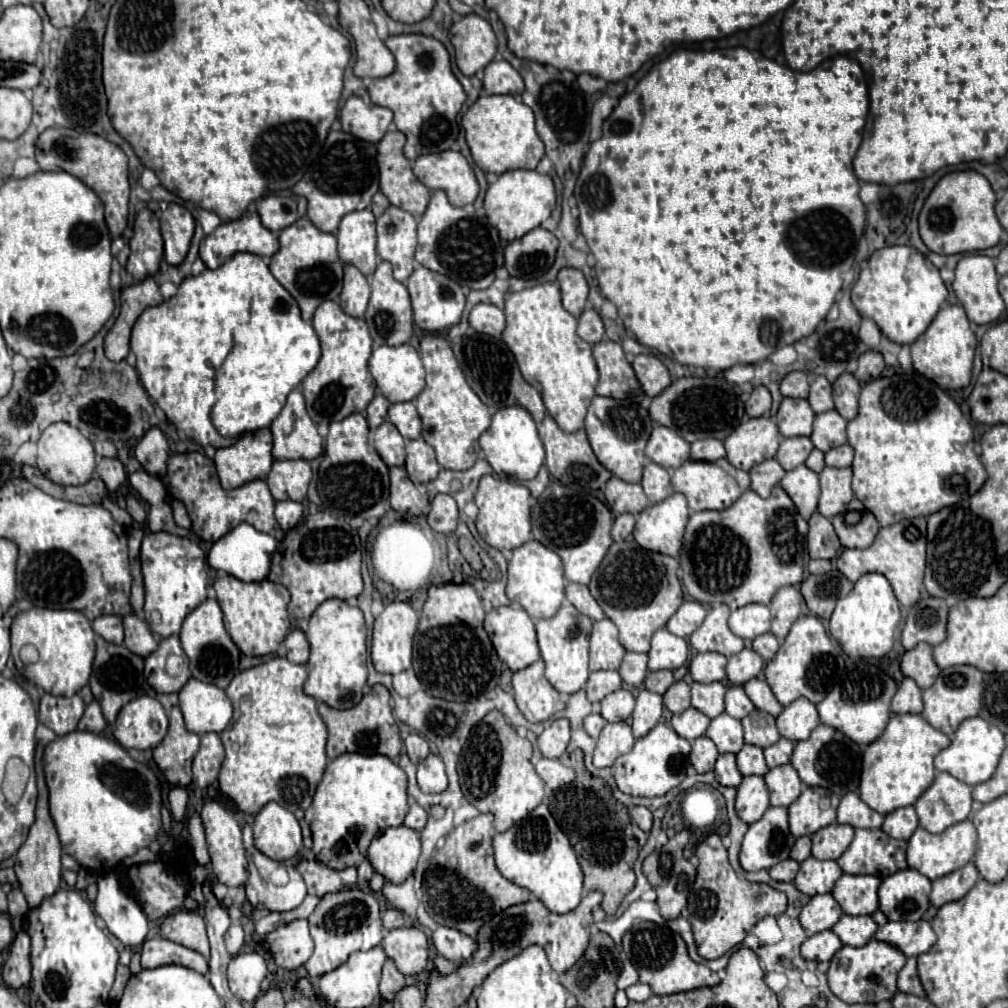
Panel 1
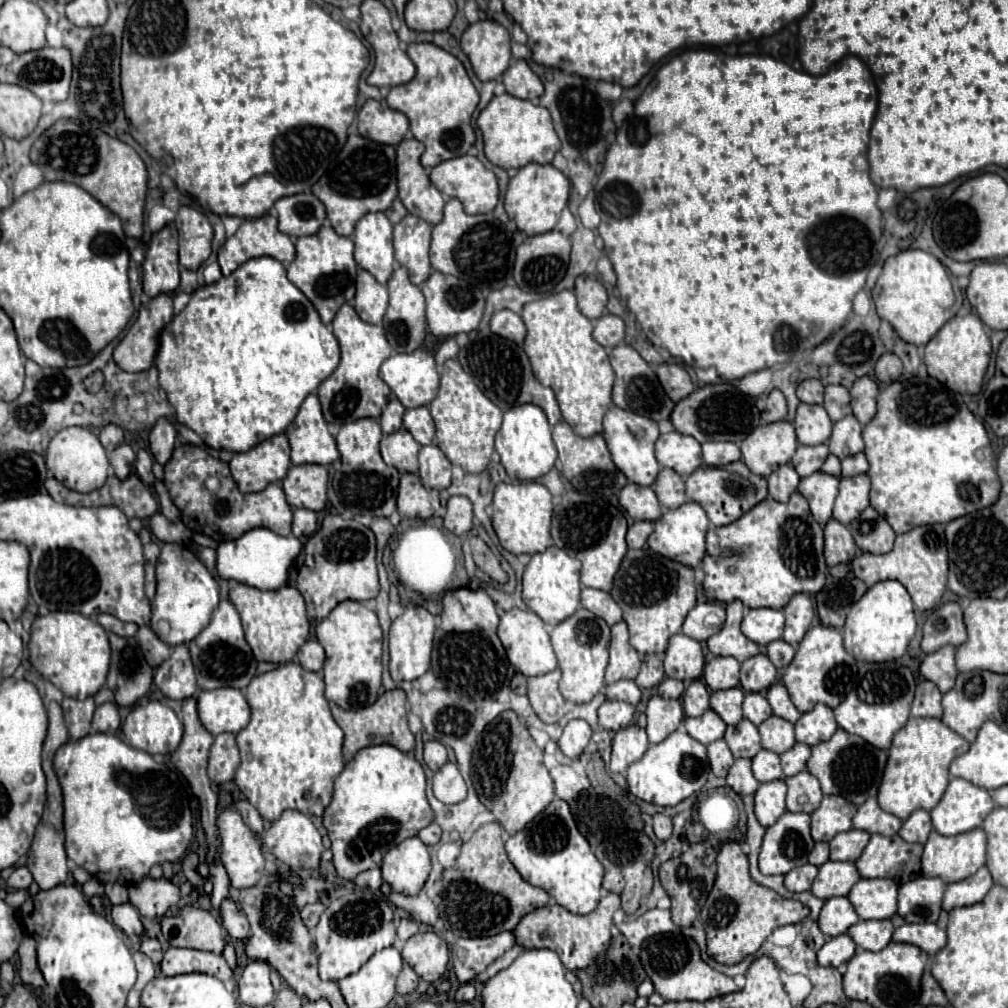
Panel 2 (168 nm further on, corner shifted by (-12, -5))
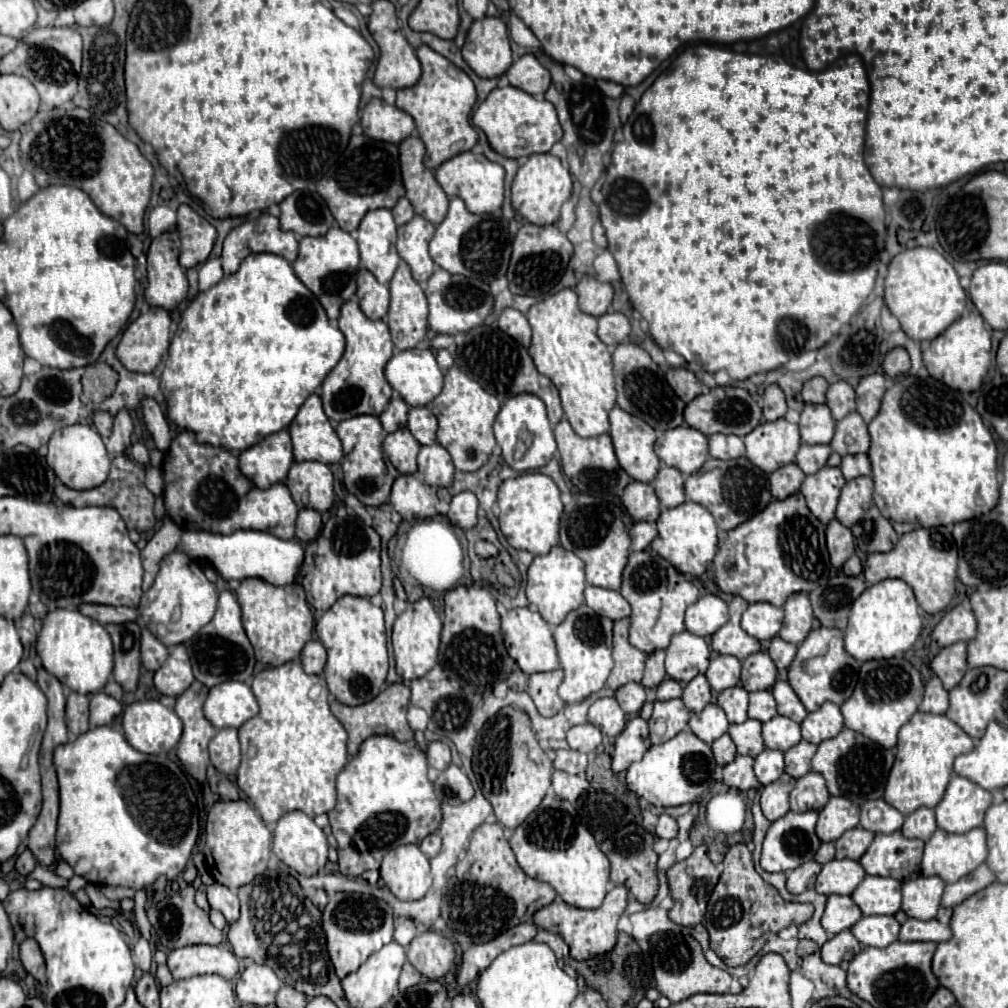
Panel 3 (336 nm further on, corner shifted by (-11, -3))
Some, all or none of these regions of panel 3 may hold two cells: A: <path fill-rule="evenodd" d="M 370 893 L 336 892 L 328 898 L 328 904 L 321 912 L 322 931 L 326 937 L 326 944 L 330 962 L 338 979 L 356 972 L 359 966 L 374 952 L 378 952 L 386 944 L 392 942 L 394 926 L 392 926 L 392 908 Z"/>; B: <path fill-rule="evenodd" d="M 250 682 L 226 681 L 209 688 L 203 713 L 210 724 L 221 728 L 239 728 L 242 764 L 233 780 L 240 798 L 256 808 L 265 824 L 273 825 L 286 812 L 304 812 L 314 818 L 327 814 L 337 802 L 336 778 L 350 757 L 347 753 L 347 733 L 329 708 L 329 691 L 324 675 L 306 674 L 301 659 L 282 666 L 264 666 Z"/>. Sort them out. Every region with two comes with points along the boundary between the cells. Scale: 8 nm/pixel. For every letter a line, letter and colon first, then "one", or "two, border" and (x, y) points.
A: one
B: two, border (250, 682), (250, 689), (256, 700), (258, 710), (239, 728)

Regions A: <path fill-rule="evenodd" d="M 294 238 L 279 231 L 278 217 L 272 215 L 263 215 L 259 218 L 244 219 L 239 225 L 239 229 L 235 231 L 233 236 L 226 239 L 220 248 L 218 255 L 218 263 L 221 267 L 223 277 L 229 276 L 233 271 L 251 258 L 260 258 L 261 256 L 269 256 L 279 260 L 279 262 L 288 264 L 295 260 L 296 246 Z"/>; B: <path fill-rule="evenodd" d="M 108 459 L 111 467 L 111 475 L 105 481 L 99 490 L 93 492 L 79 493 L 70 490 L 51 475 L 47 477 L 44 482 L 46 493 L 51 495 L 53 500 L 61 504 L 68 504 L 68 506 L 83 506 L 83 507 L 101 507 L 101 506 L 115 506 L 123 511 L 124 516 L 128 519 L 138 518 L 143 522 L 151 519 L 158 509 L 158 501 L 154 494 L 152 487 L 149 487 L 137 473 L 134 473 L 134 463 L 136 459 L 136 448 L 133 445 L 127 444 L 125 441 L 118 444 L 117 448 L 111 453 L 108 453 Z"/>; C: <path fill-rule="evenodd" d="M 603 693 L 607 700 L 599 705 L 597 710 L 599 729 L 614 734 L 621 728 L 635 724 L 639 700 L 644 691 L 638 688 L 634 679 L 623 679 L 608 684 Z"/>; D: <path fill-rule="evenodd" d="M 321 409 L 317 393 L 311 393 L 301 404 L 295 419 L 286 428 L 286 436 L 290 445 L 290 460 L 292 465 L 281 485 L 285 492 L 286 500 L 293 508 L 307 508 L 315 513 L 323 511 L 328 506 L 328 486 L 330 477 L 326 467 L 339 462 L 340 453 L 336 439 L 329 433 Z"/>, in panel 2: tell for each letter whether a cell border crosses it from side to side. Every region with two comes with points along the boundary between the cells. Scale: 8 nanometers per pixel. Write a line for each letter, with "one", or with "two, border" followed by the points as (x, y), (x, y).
A: one
B: two, border (133, 471), (130, 471), (123, 477), (111, 474)
C: two, border (607, 700), (627, 701), (637, 708)
D: two, border (292, 465), (319, 463), (325, 467)

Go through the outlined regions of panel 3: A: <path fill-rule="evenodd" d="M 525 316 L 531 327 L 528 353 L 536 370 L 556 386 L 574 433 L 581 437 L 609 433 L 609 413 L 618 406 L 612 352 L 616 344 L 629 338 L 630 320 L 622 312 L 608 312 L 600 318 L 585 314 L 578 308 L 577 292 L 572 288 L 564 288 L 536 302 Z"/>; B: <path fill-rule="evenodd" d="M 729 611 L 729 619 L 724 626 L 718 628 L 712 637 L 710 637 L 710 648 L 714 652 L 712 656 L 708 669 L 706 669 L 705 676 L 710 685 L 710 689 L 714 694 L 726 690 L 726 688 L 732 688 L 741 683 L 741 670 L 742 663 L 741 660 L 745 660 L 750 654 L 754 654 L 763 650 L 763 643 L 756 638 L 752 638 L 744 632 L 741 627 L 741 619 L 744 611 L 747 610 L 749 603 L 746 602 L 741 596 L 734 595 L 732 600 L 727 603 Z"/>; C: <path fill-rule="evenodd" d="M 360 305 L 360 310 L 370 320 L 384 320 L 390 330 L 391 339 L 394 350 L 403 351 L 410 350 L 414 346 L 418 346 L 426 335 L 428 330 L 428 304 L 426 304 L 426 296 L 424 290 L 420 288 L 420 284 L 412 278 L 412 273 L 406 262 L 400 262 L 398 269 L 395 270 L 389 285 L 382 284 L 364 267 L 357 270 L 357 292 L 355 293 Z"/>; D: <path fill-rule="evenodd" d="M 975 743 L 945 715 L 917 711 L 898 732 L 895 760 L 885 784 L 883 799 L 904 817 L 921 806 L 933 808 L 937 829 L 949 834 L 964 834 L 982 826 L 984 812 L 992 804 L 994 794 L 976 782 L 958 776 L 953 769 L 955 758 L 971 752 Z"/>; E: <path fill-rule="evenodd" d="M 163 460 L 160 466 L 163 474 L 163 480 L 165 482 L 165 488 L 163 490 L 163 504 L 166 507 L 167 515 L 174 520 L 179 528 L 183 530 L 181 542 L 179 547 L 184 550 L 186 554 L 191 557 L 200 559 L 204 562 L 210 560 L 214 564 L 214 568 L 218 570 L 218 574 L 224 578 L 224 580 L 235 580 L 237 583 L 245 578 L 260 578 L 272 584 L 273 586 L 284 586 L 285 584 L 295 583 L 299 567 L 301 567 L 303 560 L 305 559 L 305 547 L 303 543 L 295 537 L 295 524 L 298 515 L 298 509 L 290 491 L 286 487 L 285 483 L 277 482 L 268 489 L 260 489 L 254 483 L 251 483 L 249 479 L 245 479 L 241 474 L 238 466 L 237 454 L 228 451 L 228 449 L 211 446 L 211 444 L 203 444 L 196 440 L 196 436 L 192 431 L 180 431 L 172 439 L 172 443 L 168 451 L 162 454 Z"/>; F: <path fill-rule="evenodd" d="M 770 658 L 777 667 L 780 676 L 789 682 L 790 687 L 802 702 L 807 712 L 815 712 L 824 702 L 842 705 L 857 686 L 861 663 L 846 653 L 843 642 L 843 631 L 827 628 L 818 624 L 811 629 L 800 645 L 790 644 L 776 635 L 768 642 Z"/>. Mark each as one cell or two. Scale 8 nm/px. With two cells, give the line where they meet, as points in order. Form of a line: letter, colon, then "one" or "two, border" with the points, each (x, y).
A: two, border (598, 318), (597, 336), (608, 345), (615, 346)
B: two, border (714, 654), (731, 654), (740, 661)
C: two, border (389, 285), (389, 302), (384, 319)
D: two, border (953, 769), (943, 796), (933, 809)
E: two, border (183, 530), (194, 529), (228, 534), (240, 528), (262, 529), (285, 539), (295, 537)
F: two, border (797, 645), (796, 653), (786, 668), (785, 676)

